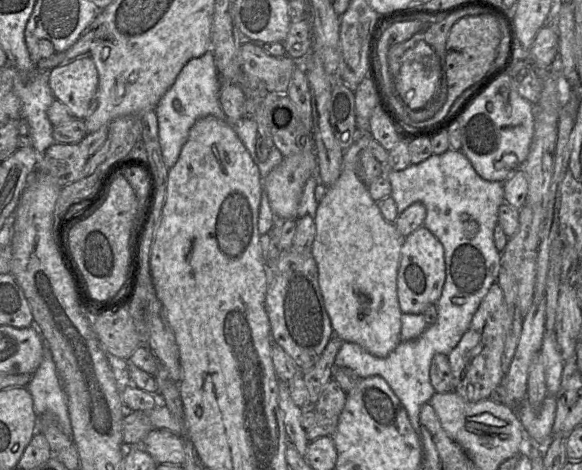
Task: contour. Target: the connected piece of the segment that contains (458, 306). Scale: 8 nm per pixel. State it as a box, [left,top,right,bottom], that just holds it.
[334,150,505,431]

